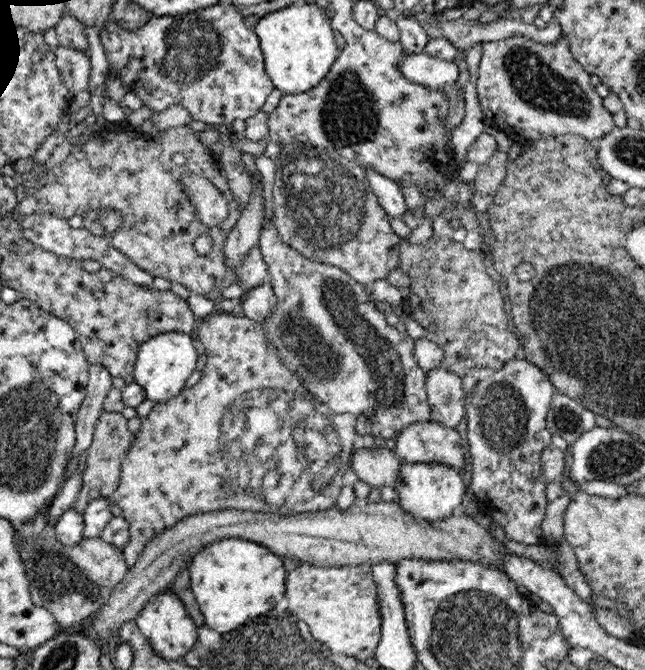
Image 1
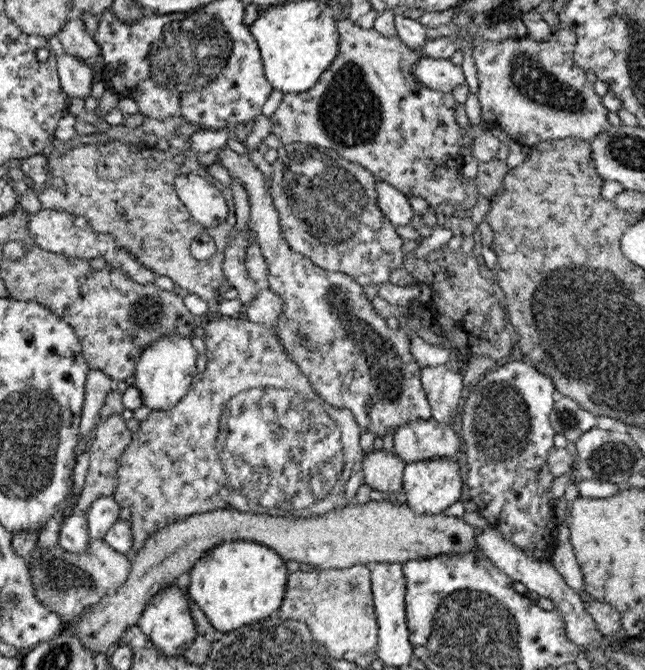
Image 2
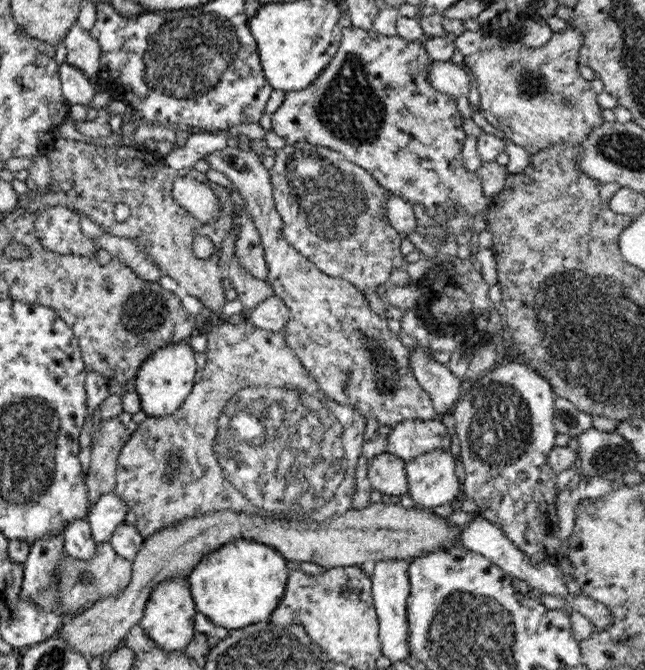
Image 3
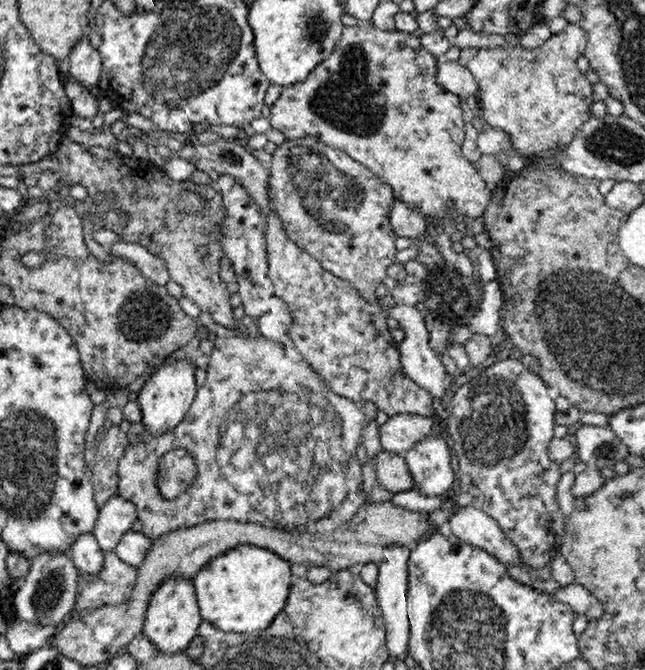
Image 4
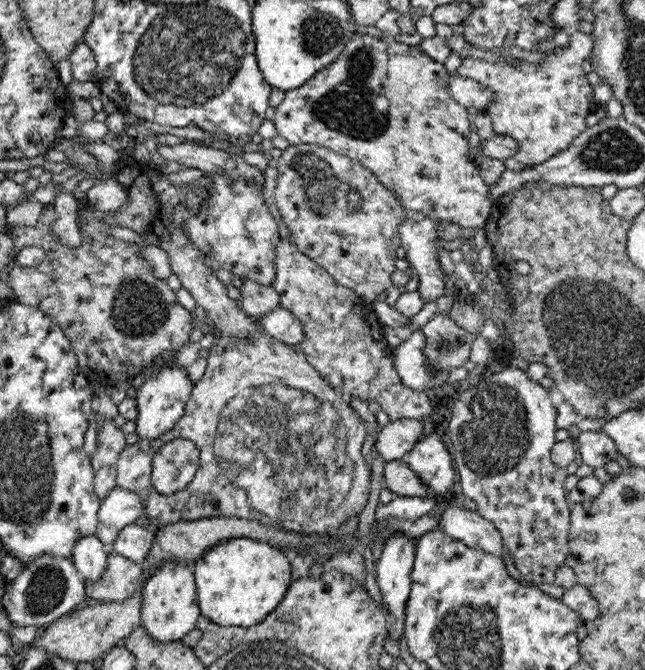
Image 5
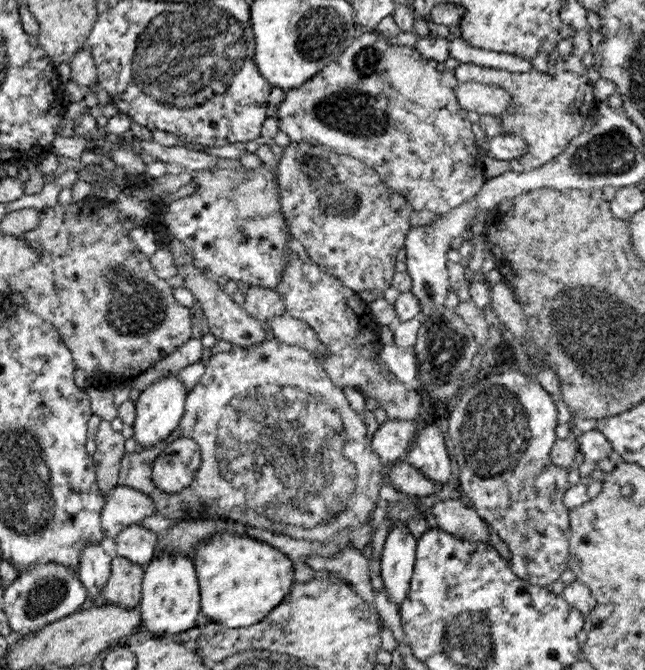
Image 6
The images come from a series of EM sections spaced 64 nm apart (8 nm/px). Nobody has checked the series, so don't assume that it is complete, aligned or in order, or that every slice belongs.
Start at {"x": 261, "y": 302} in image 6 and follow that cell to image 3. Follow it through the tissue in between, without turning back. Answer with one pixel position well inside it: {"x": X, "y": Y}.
{"x": 251, "y": 291}

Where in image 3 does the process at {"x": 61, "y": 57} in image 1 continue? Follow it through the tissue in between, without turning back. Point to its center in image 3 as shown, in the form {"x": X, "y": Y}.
{"x": 76, "y": 88}

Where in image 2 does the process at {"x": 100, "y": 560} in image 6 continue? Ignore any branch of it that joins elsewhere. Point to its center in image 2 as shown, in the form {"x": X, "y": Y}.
{"x": 73, "y": 535}

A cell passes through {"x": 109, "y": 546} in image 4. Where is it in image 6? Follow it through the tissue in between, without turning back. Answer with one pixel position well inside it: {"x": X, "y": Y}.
{"x": 125, "y": 507}

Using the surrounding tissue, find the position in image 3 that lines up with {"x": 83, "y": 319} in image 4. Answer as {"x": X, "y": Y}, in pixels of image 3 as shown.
{"x": 81, "y": 313}

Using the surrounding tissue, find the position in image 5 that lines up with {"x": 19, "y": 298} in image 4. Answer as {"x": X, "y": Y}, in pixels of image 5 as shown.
{"x": 17, "y": 292}

